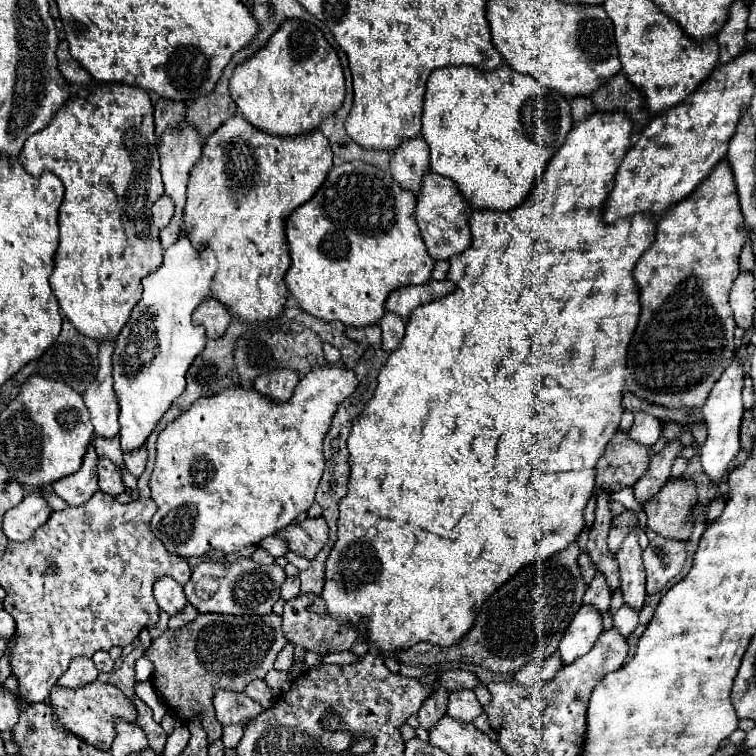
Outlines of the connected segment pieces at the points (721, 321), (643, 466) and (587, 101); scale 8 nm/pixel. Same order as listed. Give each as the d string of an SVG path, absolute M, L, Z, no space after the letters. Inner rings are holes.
M725 159L687 199L679 201L657 221L655 241L639 257L633 271L641 295L641 319L629 343L625 381L635 397L669 409L701 411L707 393L735 359L735 319L729 305L729 289L739 273L739 253L745 237L745 221L731 167Z
M617 431L607 445L605 455L597 461L597 489L605 493L633 487L649 469L649 447L635 443L627 433Z
M575 97L575 99L571 99L571 115L573 115L575 123L591 117L593 111L595 111L595 107L591 103L591 97Z

